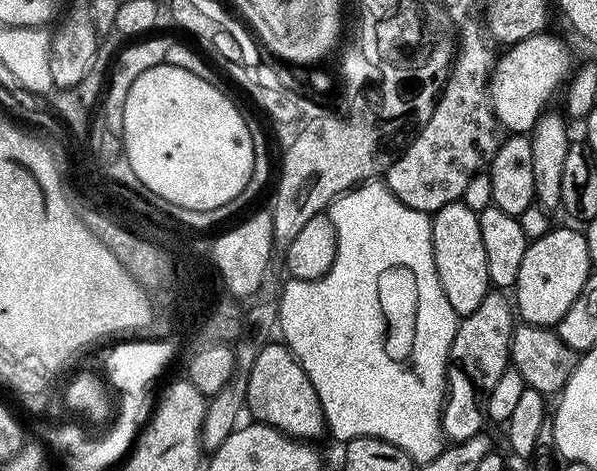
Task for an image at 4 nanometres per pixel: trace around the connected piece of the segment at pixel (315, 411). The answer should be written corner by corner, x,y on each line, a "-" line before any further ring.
280,342
266,343
259,357
255,357
255,365
249,370
245,401
248,410
253,410
252,418
256,422
266,423
294,439
317,441
321,434
326,434
325,414
319,393
315,393
315,385
311,385
307,373
292,351

